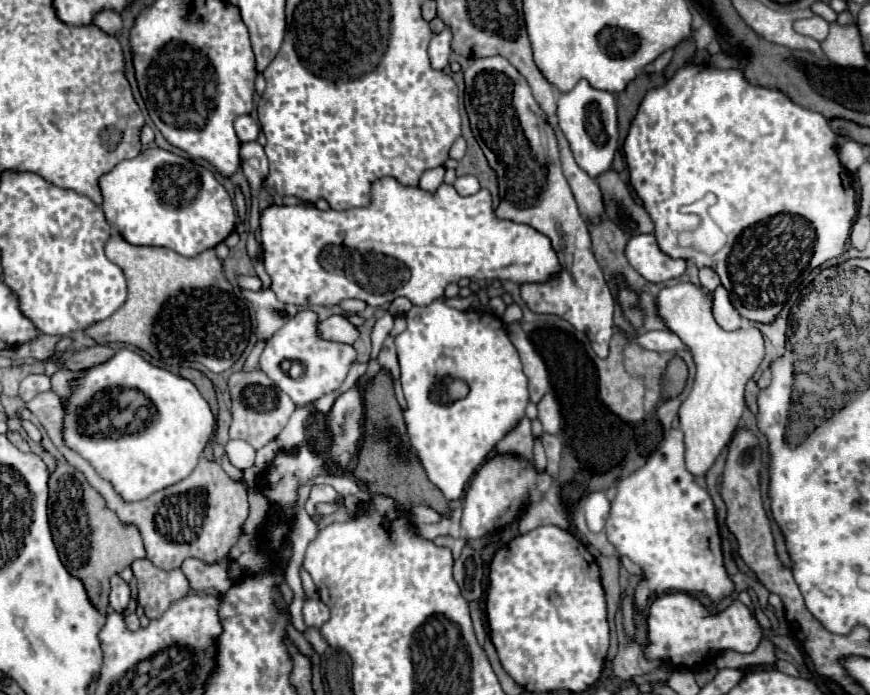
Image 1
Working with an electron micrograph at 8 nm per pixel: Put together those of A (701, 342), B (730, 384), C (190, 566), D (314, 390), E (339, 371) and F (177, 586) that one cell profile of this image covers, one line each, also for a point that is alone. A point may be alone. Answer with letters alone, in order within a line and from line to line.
A B
C
D E
F

